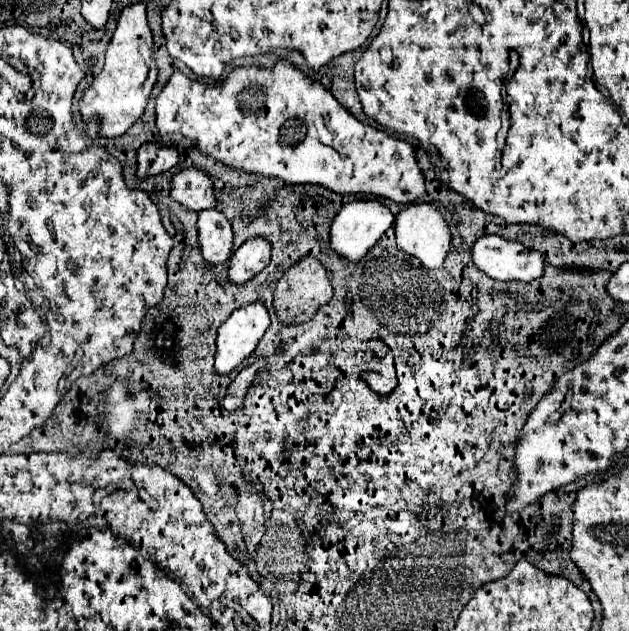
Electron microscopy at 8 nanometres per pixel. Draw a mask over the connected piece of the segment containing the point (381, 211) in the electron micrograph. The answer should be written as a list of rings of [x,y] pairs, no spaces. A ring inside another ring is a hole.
[[[376,199],[372,201],[352,201],[340,209],[340,213],[334,217],[330,227],[330,245],[336,251],[336,255],[348,259],[350,263],[358,263],[390,229],[394,223],[392,213]]]

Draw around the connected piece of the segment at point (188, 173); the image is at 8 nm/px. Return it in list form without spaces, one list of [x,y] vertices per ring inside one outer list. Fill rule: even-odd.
[[[194,167],[182,169],[172,177],[170,197],[182,203],[184,207],[188,207],[190,211],[212,209],[216,205],[210,177]]]

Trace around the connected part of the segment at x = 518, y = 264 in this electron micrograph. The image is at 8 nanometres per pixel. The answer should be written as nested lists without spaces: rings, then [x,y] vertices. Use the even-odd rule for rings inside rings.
[[[484,235],[472,245],[474,265],[496,281],[534,281],[542,275],[544,257],[518,241]]]

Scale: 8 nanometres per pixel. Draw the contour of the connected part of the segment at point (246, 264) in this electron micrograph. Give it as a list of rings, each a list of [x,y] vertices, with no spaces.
[[[262,237],[246,241],[240,249],[234,251],[228,265],[228,281],[230,283],[246,283],[254,275],[258,275],[270,261],[270,243]]]

